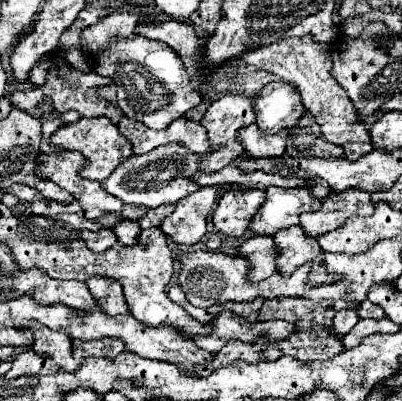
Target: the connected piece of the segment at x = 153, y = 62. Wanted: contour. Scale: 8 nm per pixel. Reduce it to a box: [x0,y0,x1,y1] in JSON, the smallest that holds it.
[94,35,202,129]

